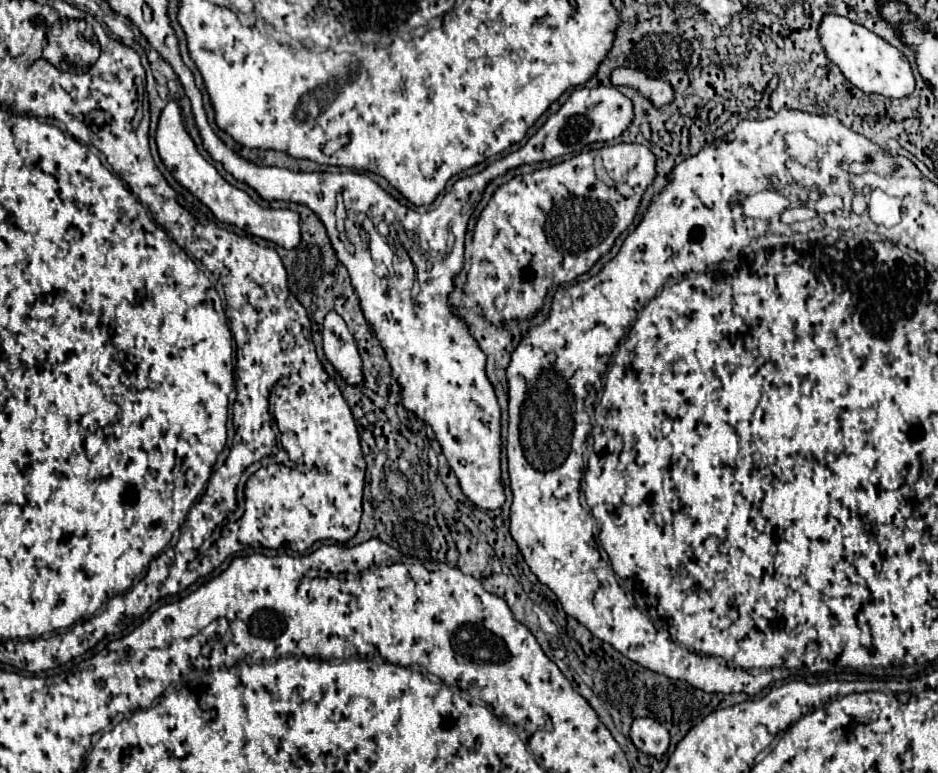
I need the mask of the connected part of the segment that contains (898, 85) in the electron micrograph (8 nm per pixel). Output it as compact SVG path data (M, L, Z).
M835 14L823 18L819 26L819 36L829 60L837 64L843 76L859 90L867 94L881 94L887 98L905 98L913 94L915 76L907 56L899 52L895 46L891 46L889 42L885 42L881 36Z

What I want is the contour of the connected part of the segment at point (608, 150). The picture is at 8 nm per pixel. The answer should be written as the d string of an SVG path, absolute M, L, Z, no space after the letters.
M615 144L581 152L579 156L551 168L541 168L497 188L481 212L475 236L473 258L467 272L467 296L477 302L487 320L531 318L543 304L551 286L575 280L611 250L617 236L629 228L635 218L645 188L655 178L655 156L639 144Z

